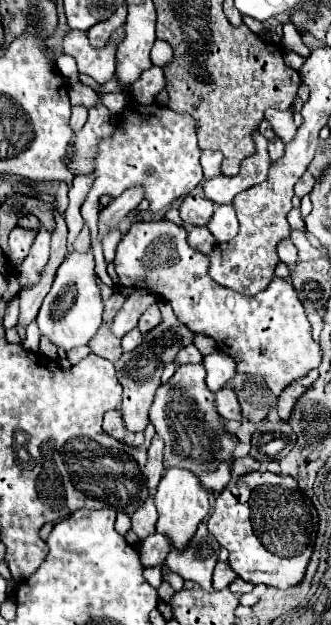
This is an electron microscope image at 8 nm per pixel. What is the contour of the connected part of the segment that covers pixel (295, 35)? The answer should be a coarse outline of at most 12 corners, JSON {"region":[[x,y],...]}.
{"region":[[293,24],[283,25],[281,44],[307,59],[310,50]]}

